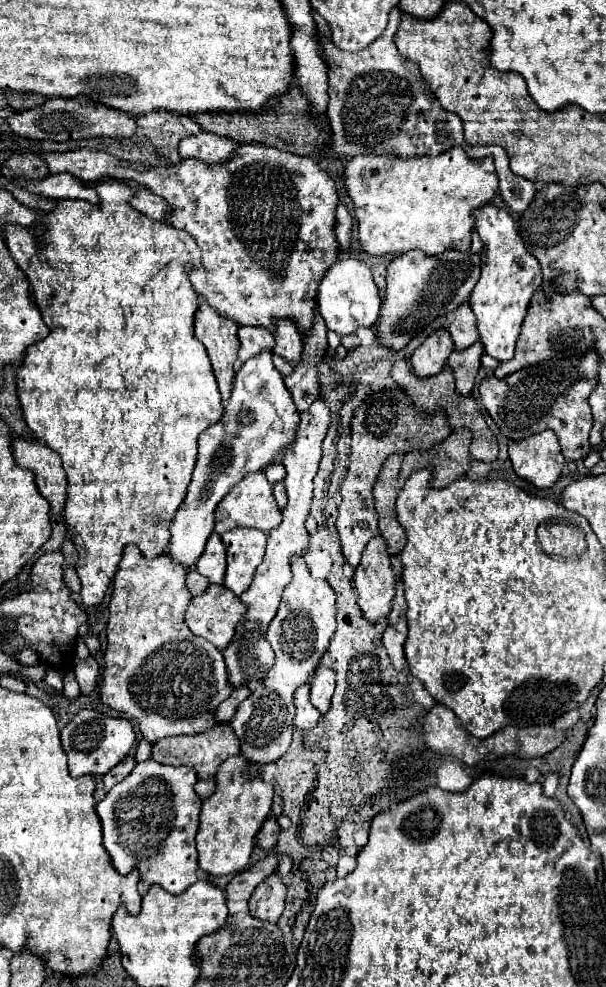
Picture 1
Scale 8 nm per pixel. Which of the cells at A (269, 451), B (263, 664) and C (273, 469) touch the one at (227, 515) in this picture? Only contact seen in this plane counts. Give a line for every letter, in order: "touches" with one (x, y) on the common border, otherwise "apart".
A: touches (228, 492)
B: touches (280, 522)
C: touches (266, 478)

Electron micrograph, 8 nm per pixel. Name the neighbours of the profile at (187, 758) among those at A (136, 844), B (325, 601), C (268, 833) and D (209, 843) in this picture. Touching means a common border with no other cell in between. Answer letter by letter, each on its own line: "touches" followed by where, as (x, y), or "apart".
A: touches (176, 765)
B: touches (236, 737)
C: apart
D: touches (224, 761)

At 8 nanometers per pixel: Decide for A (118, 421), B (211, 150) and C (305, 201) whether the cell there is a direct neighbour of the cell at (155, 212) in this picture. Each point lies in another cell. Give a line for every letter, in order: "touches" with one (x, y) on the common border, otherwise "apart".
A: touches (141, 211)
B: apart
C: touches (160, 197)

